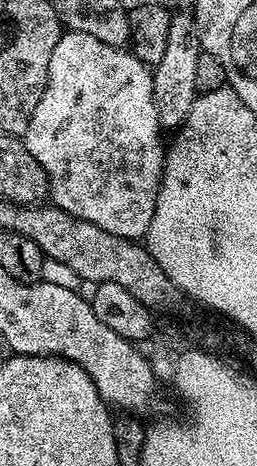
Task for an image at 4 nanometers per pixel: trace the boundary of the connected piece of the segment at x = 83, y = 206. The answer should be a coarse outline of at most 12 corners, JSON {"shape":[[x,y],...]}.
{"shape":[[62,31],[23,134],[52,203],[140,241],[167,148],[150,65]]}

